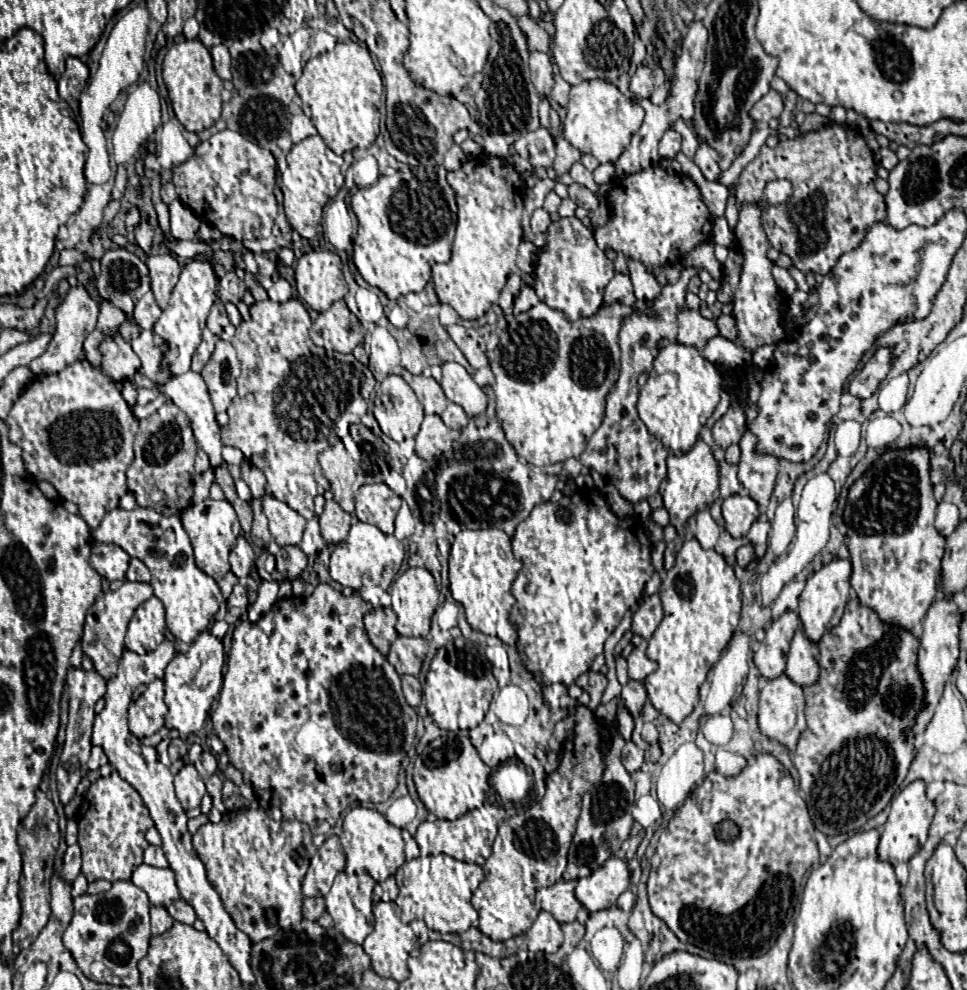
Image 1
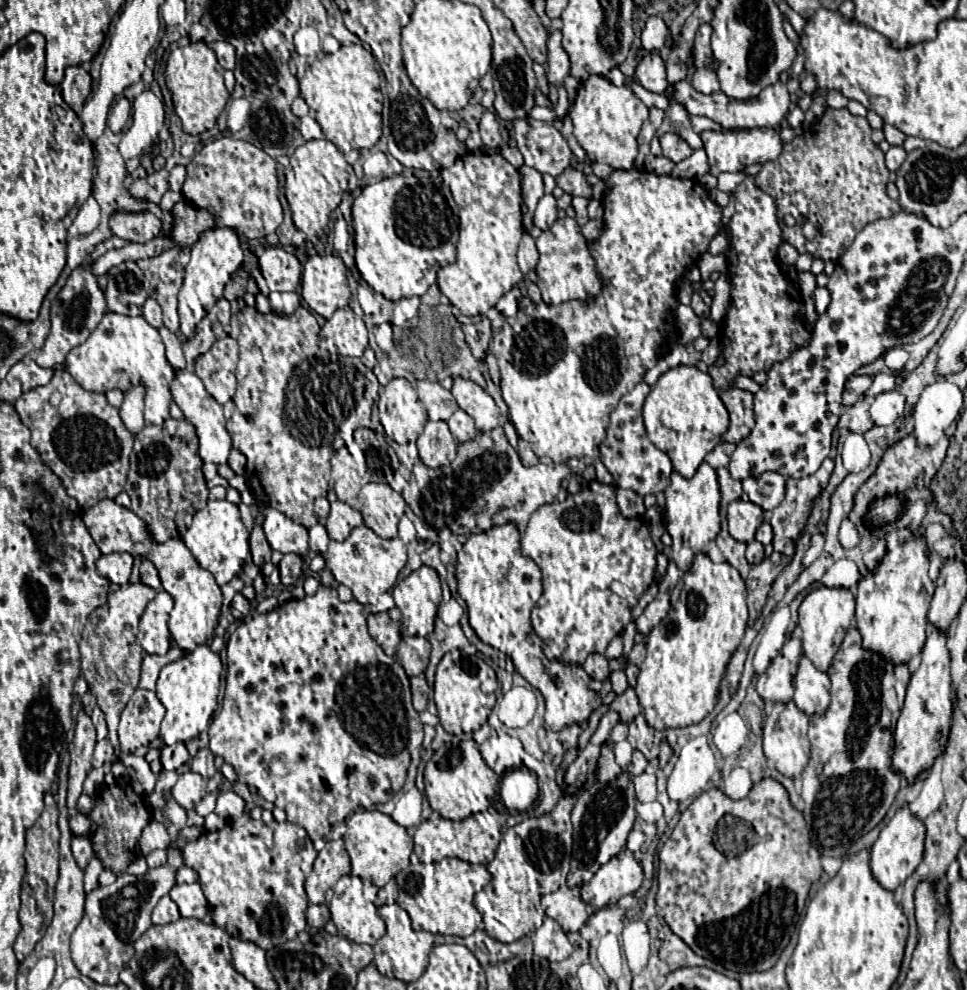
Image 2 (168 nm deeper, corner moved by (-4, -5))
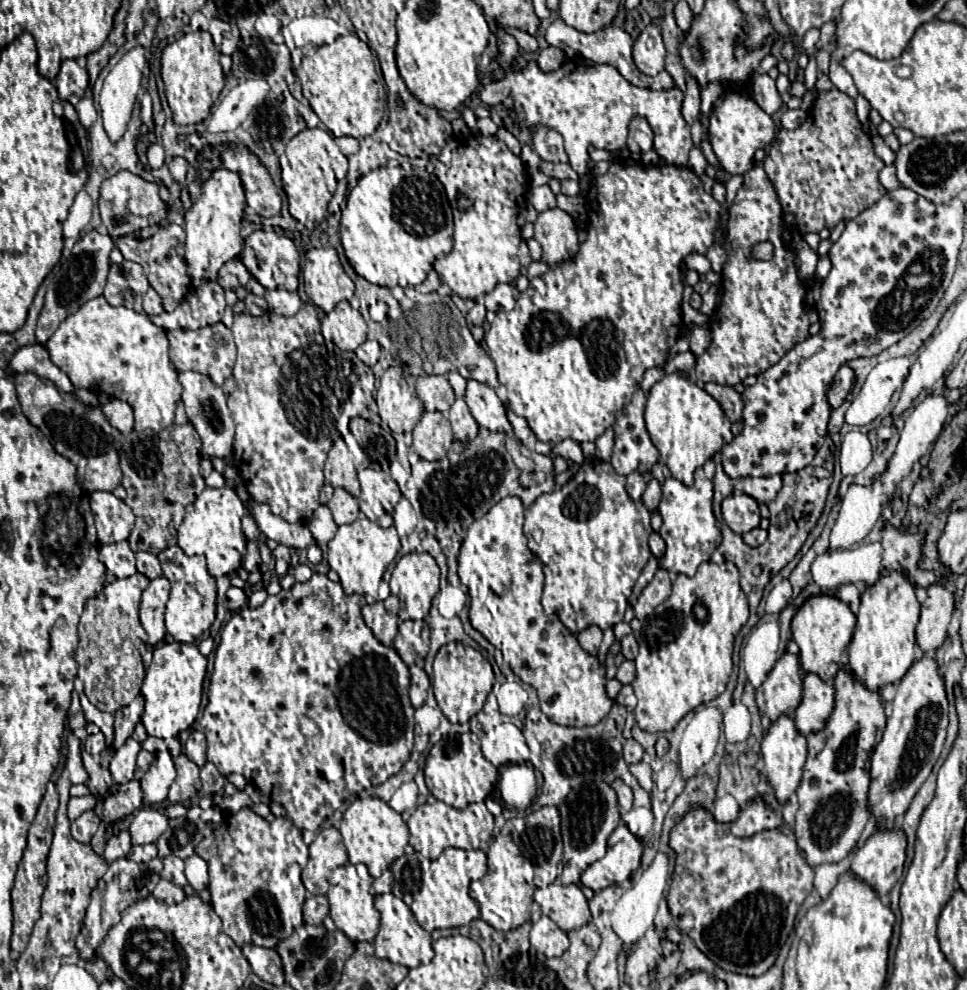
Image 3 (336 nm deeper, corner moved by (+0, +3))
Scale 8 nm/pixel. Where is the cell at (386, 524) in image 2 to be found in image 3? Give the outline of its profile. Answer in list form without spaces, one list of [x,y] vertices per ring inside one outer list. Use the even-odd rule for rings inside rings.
[[[362,469],[358,471],[358,479],[360,479],[360,487],[362,487],[362,495],[358,497],[359,508],[370,521],[378,523],[380,527],[392,527],[394,507],[400,501],[402,493],[396,485],[396,481],[384,473],[384,471],[374,471],[374,469]]]

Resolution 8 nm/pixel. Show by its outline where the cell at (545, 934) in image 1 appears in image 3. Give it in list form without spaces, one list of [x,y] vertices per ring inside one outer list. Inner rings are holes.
[[[542,915],[530,931],[530,943],[546,957],[560,957],[568,949],[568,935],[550,917]]]

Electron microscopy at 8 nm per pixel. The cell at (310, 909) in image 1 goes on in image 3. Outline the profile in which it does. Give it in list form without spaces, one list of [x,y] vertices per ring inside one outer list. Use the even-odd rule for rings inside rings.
[[[308,895],[304,901],[303,920],[308,925],[322,925],[328,915],[328,899],[324,895]]]

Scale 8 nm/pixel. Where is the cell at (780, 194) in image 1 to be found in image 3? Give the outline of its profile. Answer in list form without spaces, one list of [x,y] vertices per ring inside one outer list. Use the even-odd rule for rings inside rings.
[[[754,165],[744,175],[742,187],[738,189],[738,195],[728,211],[728,229],[724,237],[724,249],[726,249],[726,265],[722,269],[722,301],[712,315],[710,331],[712,331],[712,343],[706,349],[702,357],[696,359],[696,377],[702,383],[720,383],[720,385],[736,385],[742,383],[748,375],[760,375],[770,365],[774,365],[784,353],[788,353],[796,343],[810,337],[808,327],[818,319],[816,311],[808,307],[806,303],[806,289],[802,281],[798,279],[796,265],[794,265],[794,253],[782,245],[780,233],[782,233],[782,209],[776,201],[776,193],[772,189],[772,183],[768,181],[764,169],[760,165]],[[768,241],[774,245],[774,257],[768,261],[754,259],[752,251],[754,245]]]

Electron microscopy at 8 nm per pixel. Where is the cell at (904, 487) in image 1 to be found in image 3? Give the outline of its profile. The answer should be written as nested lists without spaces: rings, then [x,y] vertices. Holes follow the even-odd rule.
[[[890,571],[864,589],[856,615],[856,627],[848,645],[848,665],[852,673],[856,673],[856,677],[868,685],[868,689],[880,689],[888,683],[898,683],[904,677],[914,661],[914,627],[918,615],[920,603],[916,599],[916,589],[904,571]]]

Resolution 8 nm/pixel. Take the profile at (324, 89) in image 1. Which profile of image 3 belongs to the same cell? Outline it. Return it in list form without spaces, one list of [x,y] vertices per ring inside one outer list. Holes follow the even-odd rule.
[[[356,33],[342,35],[334,43],[318,47],[312,57],[302,59],[296,75],[302,83],[304,97],[334,137],[348,135],[360,139],[376,131],[385,111],[385,83],[374,69],[368,45]]]

